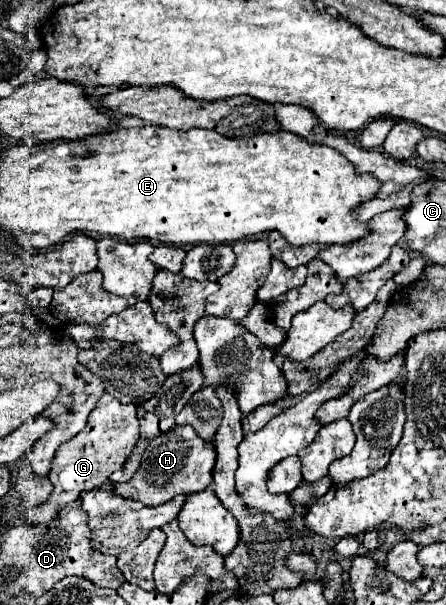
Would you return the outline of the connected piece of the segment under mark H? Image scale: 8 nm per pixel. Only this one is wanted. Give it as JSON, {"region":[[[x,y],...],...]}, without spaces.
{"region":[[[174,426],[148,444],[148,448],[142,452],[140,468],[136,470],[132,480],[122,484],[110,482],[110,486],[116,496],[138,500],[152,508],[170,502],[176,494],[194,494],[196,490],[204,490],[212,482],[214,460],[216,456],[212,442],[198,438],[194,428],[190,426]]]}

